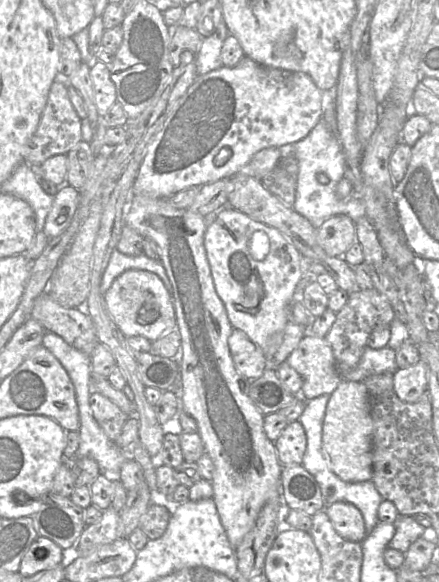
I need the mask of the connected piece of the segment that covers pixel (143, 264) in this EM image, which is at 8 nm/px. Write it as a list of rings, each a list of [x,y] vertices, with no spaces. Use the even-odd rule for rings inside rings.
[[[117,248],[112,252],[107,268],[102,276],[101,293],[104,295],[117,277],[131,269],[145,270],[156,274],[163,281],[173,299],[173,287],[161,261],[151,259],[145,254],[128,256],[121,253]]]

